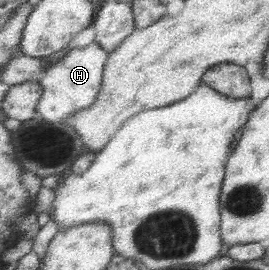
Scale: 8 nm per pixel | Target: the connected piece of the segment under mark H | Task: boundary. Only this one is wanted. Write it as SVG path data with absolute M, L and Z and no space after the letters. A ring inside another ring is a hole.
M97 40L86 47L73 48L66 57L51 65L39 80L45 94L38 106L39 113L52 123L67 122L75 113L92 107L103 88L106 67L109 65L110 51Z

